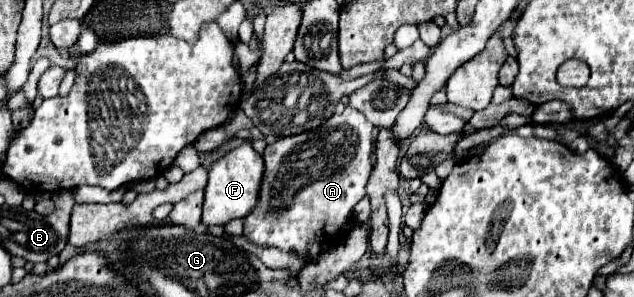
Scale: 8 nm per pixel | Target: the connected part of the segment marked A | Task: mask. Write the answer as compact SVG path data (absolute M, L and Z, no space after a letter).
M347 106L343 114L333 114L319 128L319 132L309 130L297 136L279 138L275 144L269 144L263 154L265 176L259 204L245 218L245 238L259 246L275 246L283 252L293 252L301 258L317 258L321 252L329 250L339 234L345 232L353 206L365 196L365 184L373 170L373 150L373 126L351 106Z

